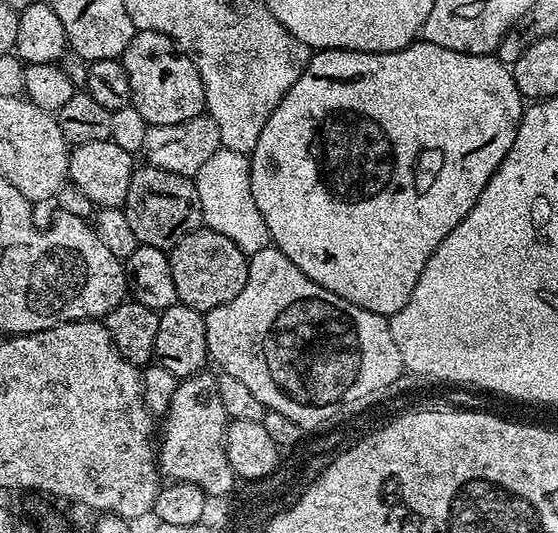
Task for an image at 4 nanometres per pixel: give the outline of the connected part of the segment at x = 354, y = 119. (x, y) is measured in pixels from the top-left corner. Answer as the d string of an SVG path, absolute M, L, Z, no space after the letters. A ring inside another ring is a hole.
M426 40L410 42L400 50L320 50L312 53L297 84L285 92L281 104L273 108L273 116L265 120L265 128L261 128L261 136L257 136L257 144L250 152L251 191L257 212L261 212L274 246L285 252L309 280L369 312L384 316L396 314L409 304L409 296L413 296L413 288L417 288L417 280L437 244L469 216L469 208L477 204L477 196L485 192L485 184L489 184L509 148L513 148L524 109L525 99L519 93L514 73L498 57L489 54L453 52Z

